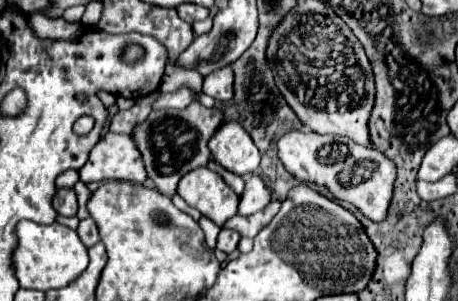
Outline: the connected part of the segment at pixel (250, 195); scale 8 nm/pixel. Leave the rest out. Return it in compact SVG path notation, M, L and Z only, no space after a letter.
M259 175L245 177L245 191L239 203L239 215L253 215L261 211L273 197L273 189Z

